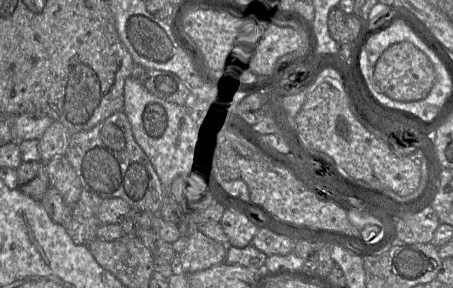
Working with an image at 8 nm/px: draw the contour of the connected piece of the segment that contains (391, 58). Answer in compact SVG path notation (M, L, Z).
M403 41L389 46L377 60L373 83L378 91L400 102L419 101L427 97L434 85L436 73L428 57L411 42Z

